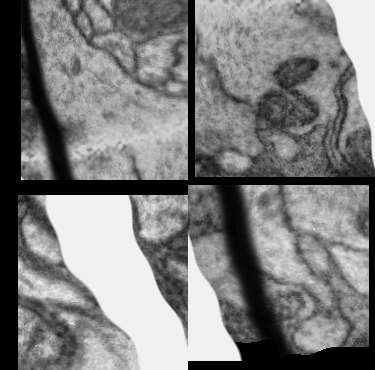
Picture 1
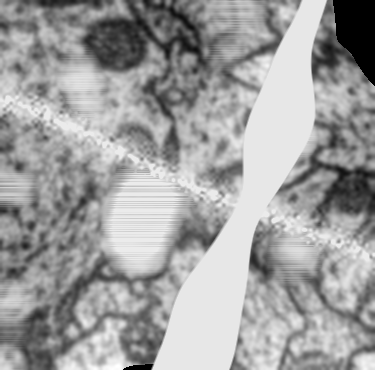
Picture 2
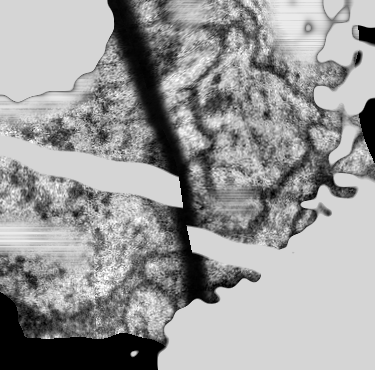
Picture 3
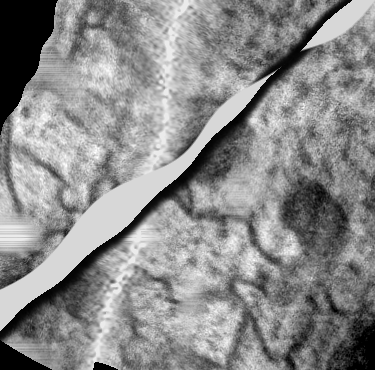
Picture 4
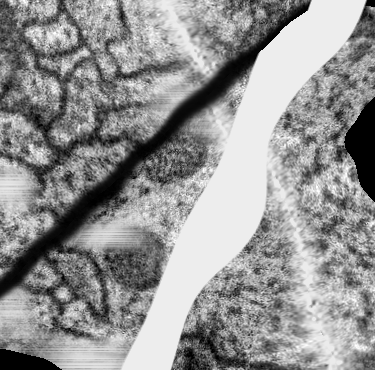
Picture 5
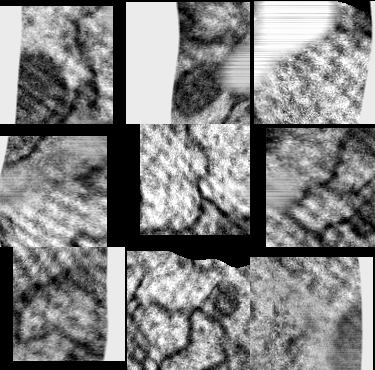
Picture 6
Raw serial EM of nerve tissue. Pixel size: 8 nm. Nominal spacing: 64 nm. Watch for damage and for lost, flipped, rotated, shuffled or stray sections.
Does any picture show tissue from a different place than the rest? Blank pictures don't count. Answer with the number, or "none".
1

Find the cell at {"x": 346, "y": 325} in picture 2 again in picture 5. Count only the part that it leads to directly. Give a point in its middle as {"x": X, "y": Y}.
{"x": 97, "y": 14}

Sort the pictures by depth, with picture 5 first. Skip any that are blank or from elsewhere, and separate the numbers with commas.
5, 3, 4, 6, 2

